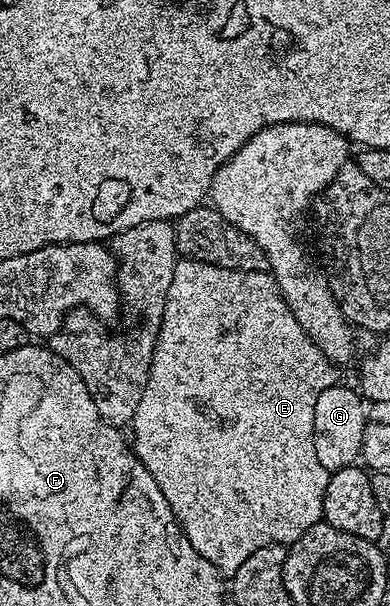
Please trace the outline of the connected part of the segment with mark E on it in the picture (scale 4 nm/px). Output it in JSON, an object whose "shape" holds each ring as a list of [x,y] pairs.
{"shape":[[[179,258],[178,264],[174,266],[172,285],[168,285],[162,328],[159,329],[158,339],[154,343],[144,393],[140,397],[140,405],[136,405],[132,420],[132,446],[135,455],[148,469],[148,473],[152,473],[156,485],[160,485],[160,493],[164,493],[172,513],[182,526],[182,532],[186,534],[188,541],[192,541],[192,549],[196,549],[196,553],[200,553],[200,557],[207,559],[220,573],[233,573],[240,569],[240,565],[244,565],[244,561],[248,561],[248,557],[252,557],[252,553],[256,553],[256,549],[264,545],[295,543],[304,532],[312,529],[312,525],[323,522],[324,489],[328,489],[331,472],[326,471],[316,457],[314,414],[316,397],[320,397],[324,389],[339,382],[338,371],[329,363],[331,360],[327,353],[301,326],[273,278],[265,270],[242,270],[246,269],[235,269],[230,265],[217,267],[195,259]]]}

